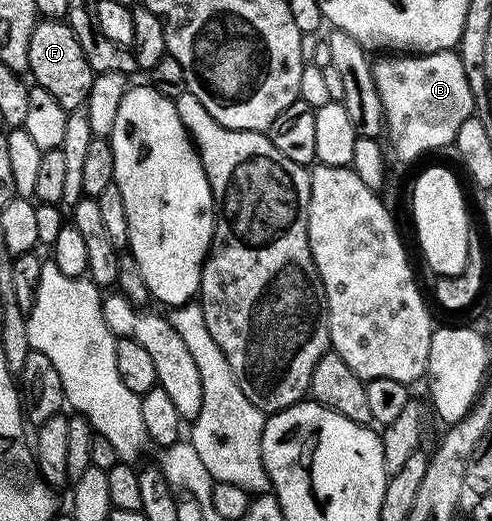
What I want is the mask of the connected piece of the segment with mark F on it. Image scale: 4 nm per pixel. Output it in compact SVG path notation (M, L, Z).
M41 19L35 31L31 31L28 76L33 77L39 87L45 88L60 106L71 110L84 106L95 74L91 63L87 63L87 55L83 55L83 47L79 47L79 39L75 39L75 31L71 31L68 23L61 19Z

